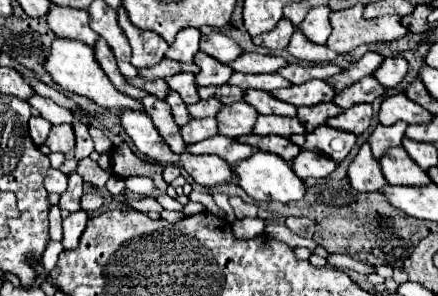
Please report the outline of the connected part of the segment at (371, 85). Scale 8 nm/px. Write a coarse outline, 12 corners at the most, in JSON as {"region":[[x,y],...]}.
{"region":[[372,76],[344,88],[334,96],[340,108],[372,104],[384,88]]}

